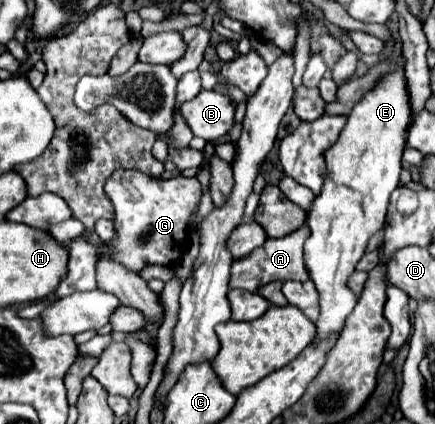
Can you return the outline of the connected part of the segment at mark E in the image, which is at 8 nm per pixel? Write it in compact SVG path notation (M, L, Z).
M391 52L387 62L393 64L395 70L385 72L375 86L363 94L361 102L357 102L347 116L339 140L327 150L325 184L321 194L313 200L307 218L311 236L305 242L305 264L319 290L321 304L321 314L315 322L315 338L327 338L333 332L343 330L347 316L357 304L357 296L349 290L347 278L355 272L355 264L365 254L369 238L383 228L389 196L399 184L411 110L403 52Z

